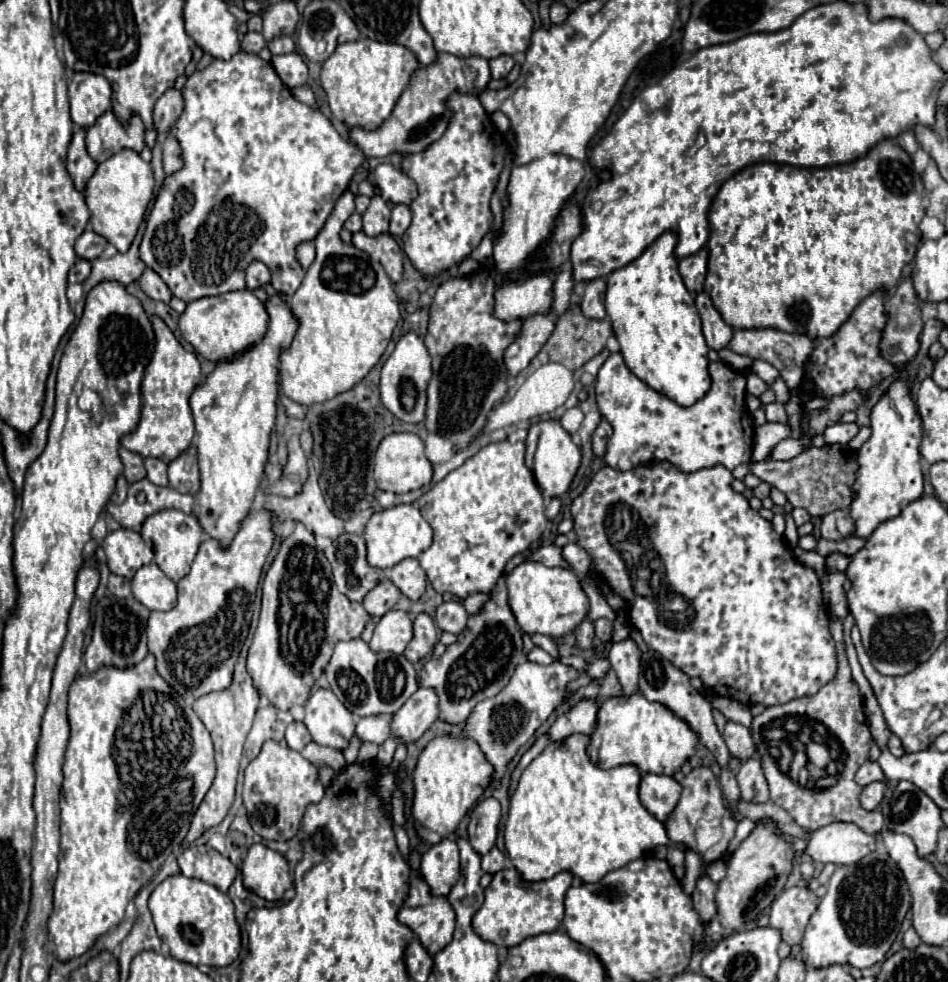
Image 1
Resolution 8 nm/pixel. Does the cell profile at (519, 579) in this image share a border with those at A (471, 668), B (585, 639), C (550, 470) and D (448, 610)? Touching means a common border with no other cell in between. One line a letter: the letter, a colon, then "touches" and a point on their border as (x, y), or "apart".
A: touches (509, 605)
B: touches (580, 624)
C: apart
D: apart

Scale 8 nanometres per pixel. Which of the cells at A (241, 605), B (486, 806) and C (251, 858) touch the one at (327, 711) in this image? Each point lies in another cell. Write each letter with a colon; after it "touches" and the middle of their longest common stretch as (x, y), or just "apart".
A: apart
B: apart
C: apart

